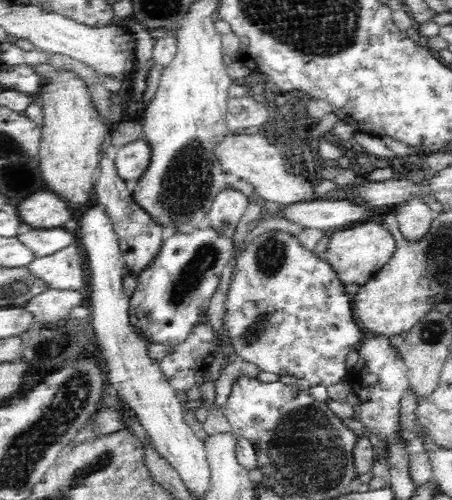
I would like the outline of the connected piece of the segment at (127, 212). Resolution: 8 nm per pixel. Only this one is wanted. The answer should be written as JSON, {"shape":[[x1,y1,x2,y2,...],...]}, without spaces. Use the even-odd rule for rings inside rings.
{"shape":[[102,152,100,165,94,189,94,198,100,202,112,218,114,231,120,241,122,260,125,264,126,273,131,273,132,277,140,277,154,261,161,255,163,244,166,241,165,229,160,222,152,218,142,206,134,200,132,191,126,187,126,181,119,177,112,152]]}

